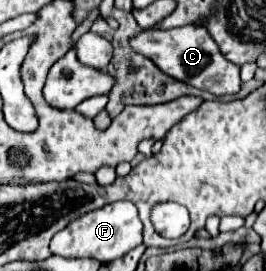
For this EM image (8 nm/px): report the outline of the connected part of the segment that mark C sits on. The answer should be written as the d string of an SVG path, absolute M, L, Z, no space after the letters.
M181 26L181 28L171 28L171 30L151 30L151 32L141 32L131 40L131 46L153 60L159 70L175 80L181 80L193 88L207 90L215 96L225 96L225 94L237 94L241 88L241 78L239 78L239 66L231 64L217 44L211 40L209 32L203 26Z

